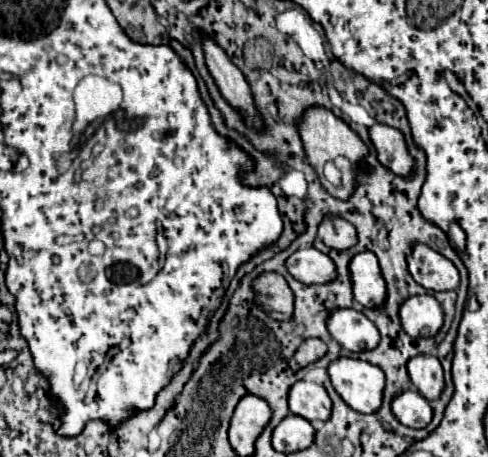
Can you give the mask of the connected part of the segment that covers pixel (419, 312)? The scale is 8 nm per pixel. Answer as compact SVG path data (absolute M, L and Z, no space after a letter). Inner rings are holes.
M431 294L411 296L403 302L399 314L409 336L435 336L443 326L443 308Z

